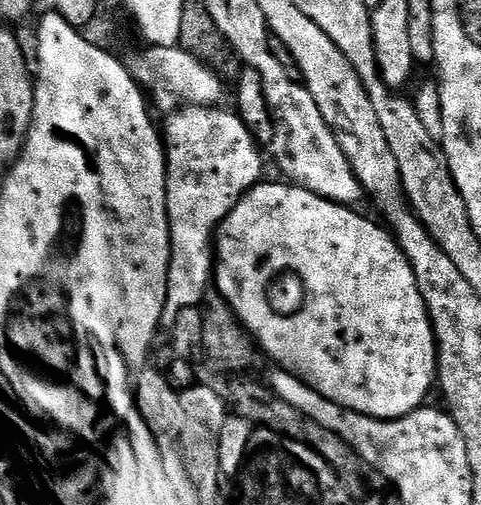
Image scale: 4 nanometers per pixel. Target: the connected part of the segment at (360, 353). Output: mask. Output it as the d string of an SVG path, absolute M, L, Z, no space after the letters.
M261 182L255 185L236 204L236 208L220 223L214 237L214 288L224 301L232 307L240 323L244 325L249 337L260 343L260 348L272 360L277 360L279 367L286 372L292 372L306 381L311 388L323 393L343 405L353 408L367 416L379 420L397 420L415 412L417 408L425 407L428 391L436 380L436 332L432 329L432 316L428 313L428 304L424 301L424 292L420 289L420 280L412 269L406 253L400 249L400 244L380 224L375 224L368 216L348 208L347 203L337 202L311 192L309 188L299 183L268 184Z

